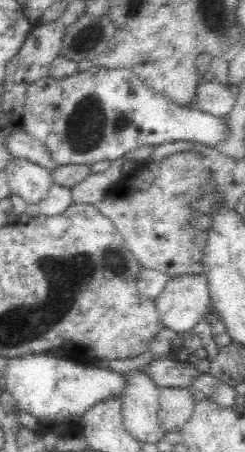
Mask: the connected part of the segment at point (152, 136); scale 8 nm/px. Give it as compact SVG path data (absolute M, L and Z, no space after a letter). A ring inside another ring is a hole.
M93 64L88 70L75 72L69 77L55 79L50 75L28 85L21 129L38 139L48 149L55 166L77 164L91 166L100 161L113 162L141 146L172 141L199 141L212 148L229 137L229 124L225 116L214 116L199 107L180 106L160 92L149 89L129 69L109 69Z

